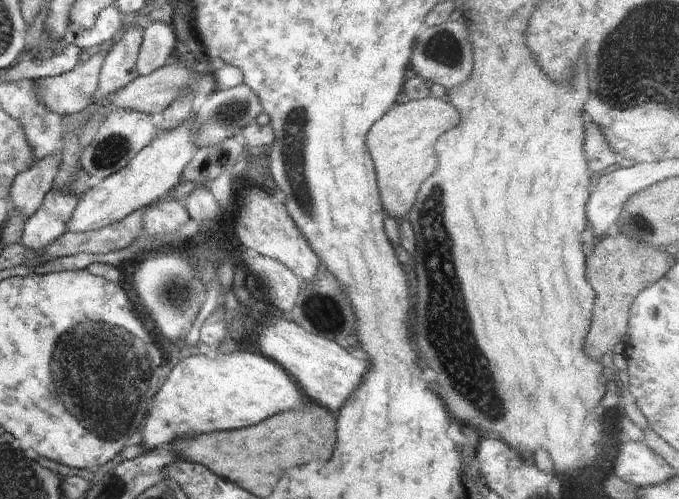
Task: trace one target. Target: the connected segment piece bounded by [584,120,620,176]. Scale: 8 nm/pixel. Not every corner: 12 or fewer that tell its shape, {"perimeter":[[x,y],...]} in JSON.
{"perimeter":[[585,124],[584,154],[590,176],[620,161],[598,127]]}

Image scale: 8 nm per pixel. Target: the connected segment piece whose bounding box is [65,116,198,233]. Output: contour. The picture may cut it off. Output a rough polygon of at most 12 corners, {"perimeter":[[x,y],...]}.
{"perimeter":[[190,116],[82,192],[66,232],[121,221],[179,184]]}

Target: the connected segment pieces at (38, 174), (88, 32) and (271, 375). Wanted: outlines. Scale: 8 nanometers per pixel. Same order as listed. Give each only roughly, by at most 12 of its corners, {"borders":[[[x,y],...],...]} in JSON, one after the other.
{"borders":[[[61,153],[16,175],[10,206],[24,221],[52,186]],[[114,5],[88,28],[69,20],[66,44],[94,51],[120,37],[125,16]],[[255,350],[182,357],[141,425],[150,452],[302,408]]]}

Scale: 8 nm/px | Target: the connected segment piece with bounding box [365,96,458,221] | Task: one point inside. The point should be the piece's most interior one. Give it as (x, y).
(401, 144)

